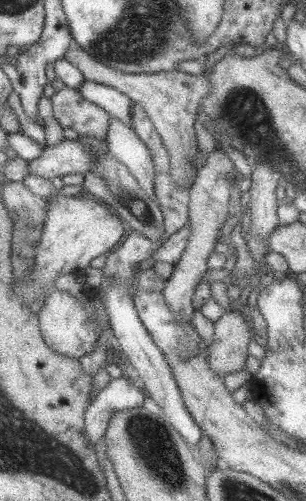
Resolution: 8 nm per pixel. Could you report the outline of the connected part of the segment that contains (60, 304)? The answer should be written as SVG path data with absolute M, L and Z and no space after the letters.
M54 289L46 297L44 304L43 311L36 315L39 332L49 349L74 359L78 359L95 349L98 337L97 327L93 323L93 319L89 317L89 313L85 311L85 305L81 301L77 301L69 293Z

